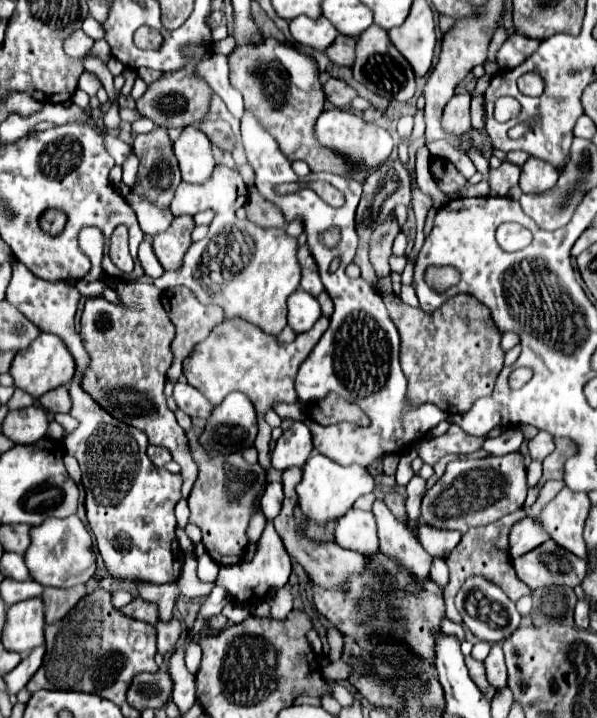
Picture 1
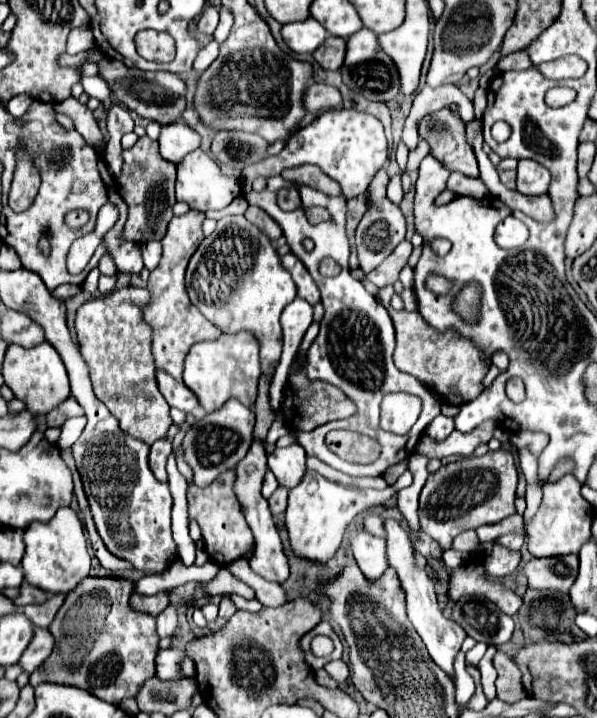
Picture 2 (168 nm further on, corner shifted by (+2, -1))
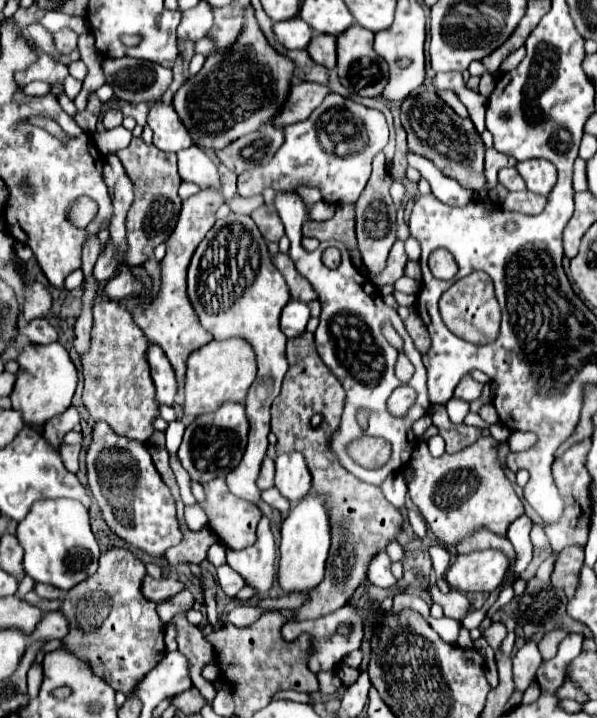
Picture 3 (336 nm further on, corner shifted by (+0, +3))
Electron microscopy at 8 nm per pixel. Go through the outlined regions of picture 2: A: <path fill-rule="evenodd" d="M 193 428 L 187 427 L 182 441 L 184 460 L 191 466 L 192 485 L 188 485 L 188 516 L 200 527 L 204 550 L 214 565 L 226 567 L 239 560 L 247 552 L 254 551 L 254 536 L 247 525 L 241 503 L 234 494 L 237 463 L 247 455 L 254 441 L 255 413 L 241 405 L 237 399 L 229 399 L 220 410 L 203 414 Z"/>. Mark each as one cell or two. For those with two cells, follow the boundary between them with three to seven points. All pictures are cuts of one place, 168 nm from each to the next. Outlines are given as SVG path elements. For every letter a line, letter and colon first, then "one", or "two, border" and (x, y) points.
A: two, border (233, 469), (226, 469), (205, 487), (192, 485)

